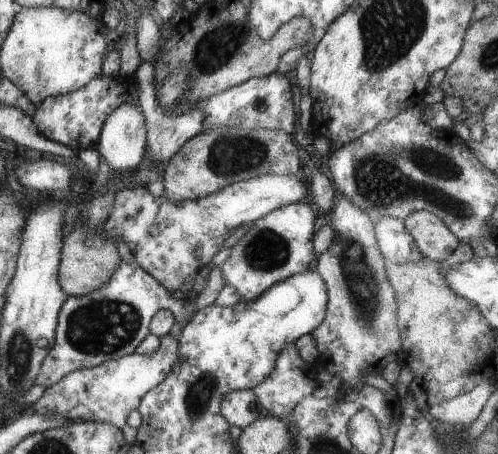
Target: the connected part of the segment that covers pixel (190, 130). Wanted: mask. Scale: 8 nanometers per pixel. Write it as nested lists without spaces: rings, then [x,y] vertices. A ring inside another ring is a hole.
[[[142,61],[137,69],[135,69],[135,78],[137,79],[136,86],[139,88],[138,103],[144,113],[147,128],[147,153],[157,165],[162,163],[163,166],[165,166],[172,156],[182,148],[182,145],[186,144],[188,139],[191,139],[193,136],[203,131],[205,112],[200,107],[189,108],[188,111],[184,111],[181,115],[169,115],[164,112],[157,99],[155,66],[153,64]]]

